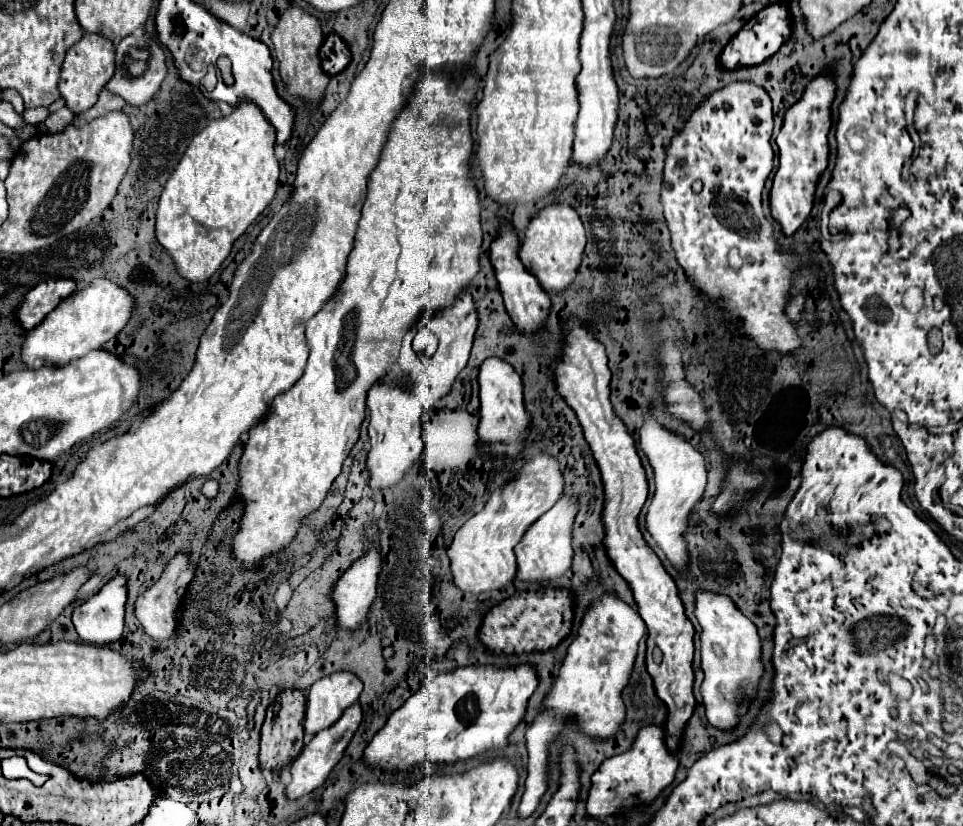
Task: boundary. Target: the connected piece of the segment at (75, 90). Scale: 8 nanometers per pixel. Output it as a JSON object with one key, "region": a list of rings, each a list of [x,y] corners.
{"region":[[[86,33],[76,45],[72,45],[66,53],[62,73],[60,73],[60,93],[66,99],[66,105],[74,113],[82,113],[90,109],[98,101],[98,93],[104,89],[104,85],[112,79],[116,69],[116,45],[114,41],[108,41],[108,37],[102,37],[98,33]]]}

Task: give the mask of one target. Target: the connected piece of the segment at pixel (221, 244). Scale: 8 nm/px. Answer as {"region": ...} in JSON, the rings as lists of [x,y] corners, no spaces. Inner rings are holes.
{"region":[[[248,99],[234,105],[234,111],[228,117],[210,121],[208,127],[190,141],[184,157],[164,185],[156,213],[156,239],[172,255],[178,273],[188,281],[206,281],[230,255],[234,241],[274,199],[280,185],[280,163],[274,155],[274,145],[274,125],[266,119],[262,109]]]}

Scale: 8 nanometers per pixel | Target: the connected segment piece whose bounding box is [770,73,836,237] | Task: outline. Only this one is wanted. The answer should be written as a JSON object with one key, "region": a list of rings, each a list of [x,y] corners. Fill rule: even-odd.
{"region":[[[824,73],[824,77],[816,77],[804,91],[802,99],[786,111],[784,125],[776,137],[776,145],[780,151],[780,167],[776,171],[774,185],[770,191],[770,213],[772,219],[782,227],[784,237],[792,237],[794,231],[810,215],[816,181],[828,165],[830,105],[834,99],[834,89],[836,85],[832,85],[830,73]]]}

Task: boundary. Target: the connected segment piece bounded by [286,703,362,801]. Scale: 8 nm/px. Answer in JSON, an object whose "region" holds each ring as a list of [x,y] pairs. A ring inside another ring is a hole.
{"region":[[[356,703],[356,705],[352,705],[352,709],[348,709],[348,713],[344,713],[344,717],[340,717],[340,721],[336,721],[336,725],[332,725],[332,729],[326,729],[324,733],[318,733],[316,737],[312,737],[312,741],[304,747],[304,753],[290,767],[292,781],[286,787],[286,797],[288,799],[292,799],[292,801],[300,799],[300,797],[312,793],[322,783],[326,783],[330,771],[342,759],[342,755],[344,755],[350,739],[354,737],[360,721],[362,721],[362,711],[360,711],[360,705]]]}

